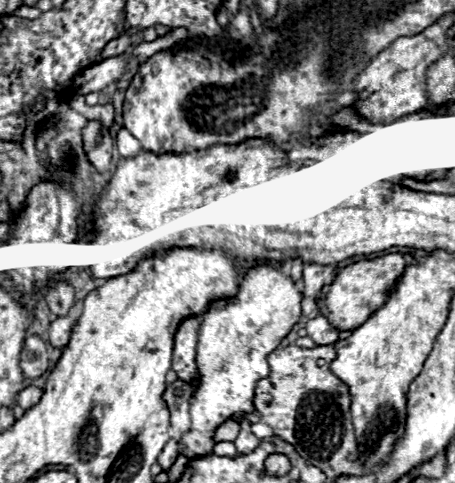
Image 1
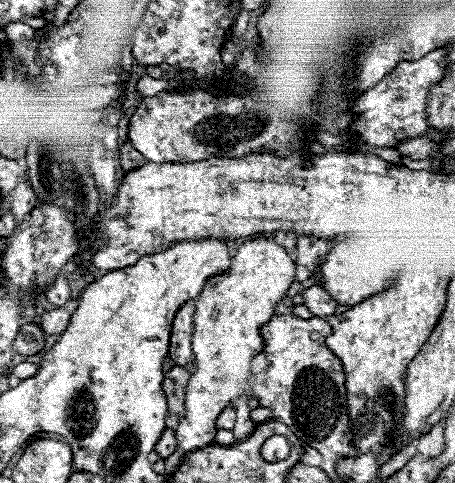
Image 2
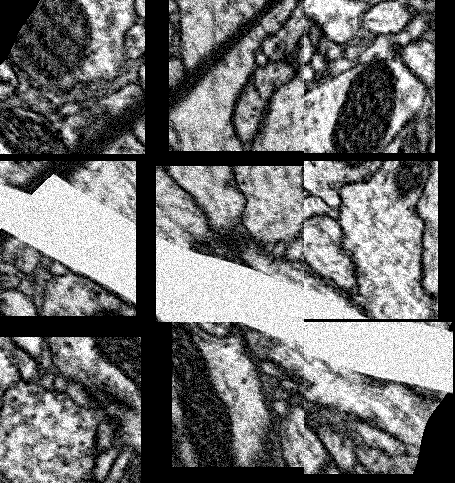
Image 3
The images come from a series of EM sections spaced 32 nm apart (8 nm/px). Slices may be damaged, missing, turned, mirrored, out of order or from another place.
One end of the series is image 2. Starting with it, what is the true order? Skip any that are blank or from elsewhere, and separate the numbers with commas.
2, 1, 3

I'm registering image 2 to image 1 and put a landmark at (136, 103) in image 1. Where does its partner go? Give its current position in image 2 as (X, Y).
(140, 126)

